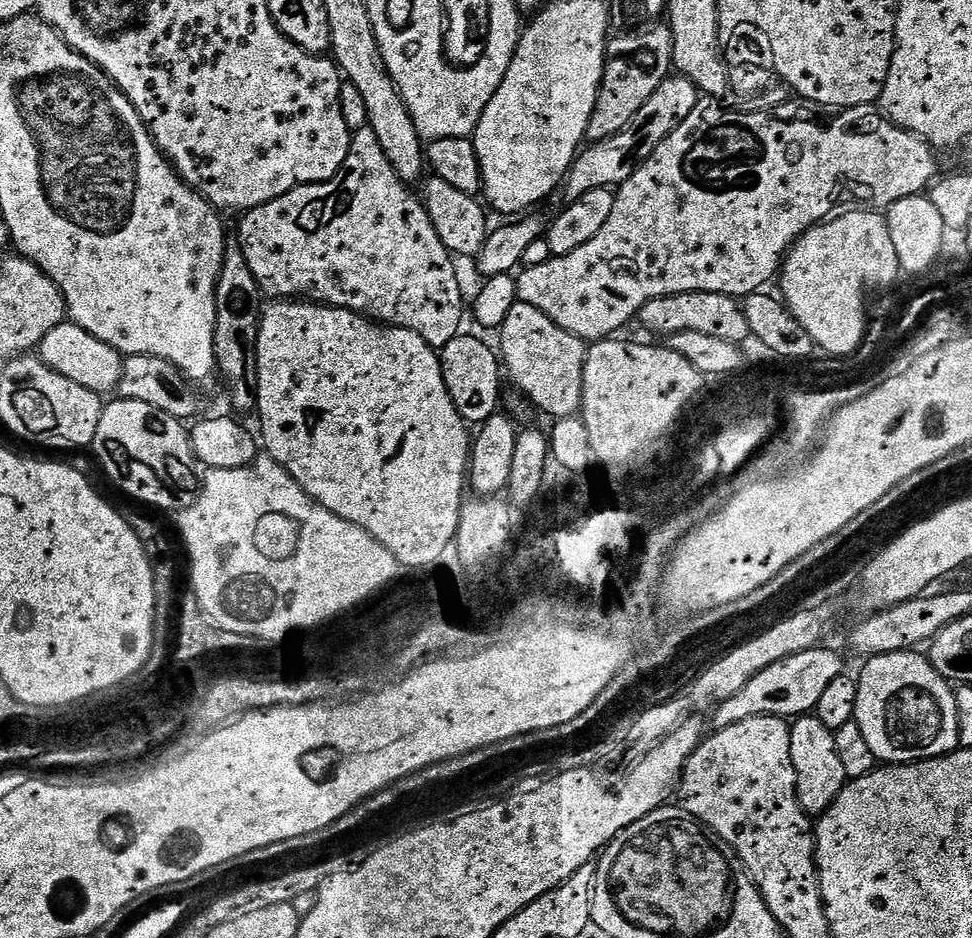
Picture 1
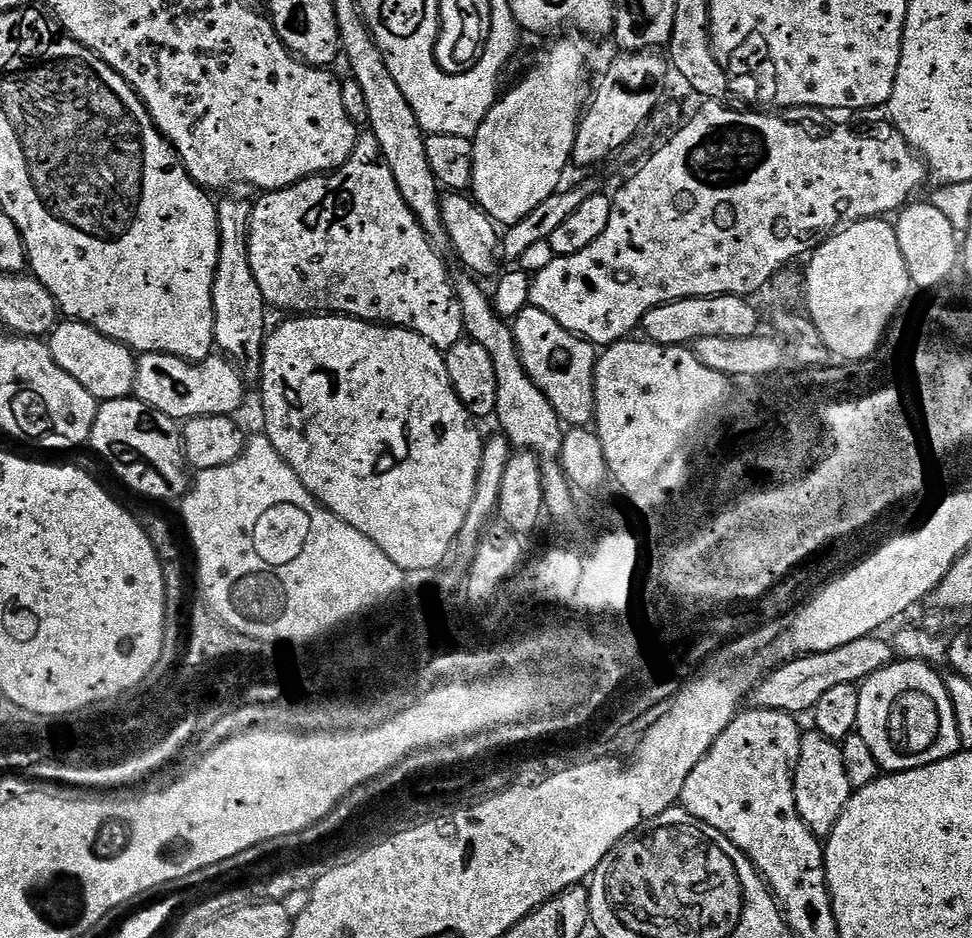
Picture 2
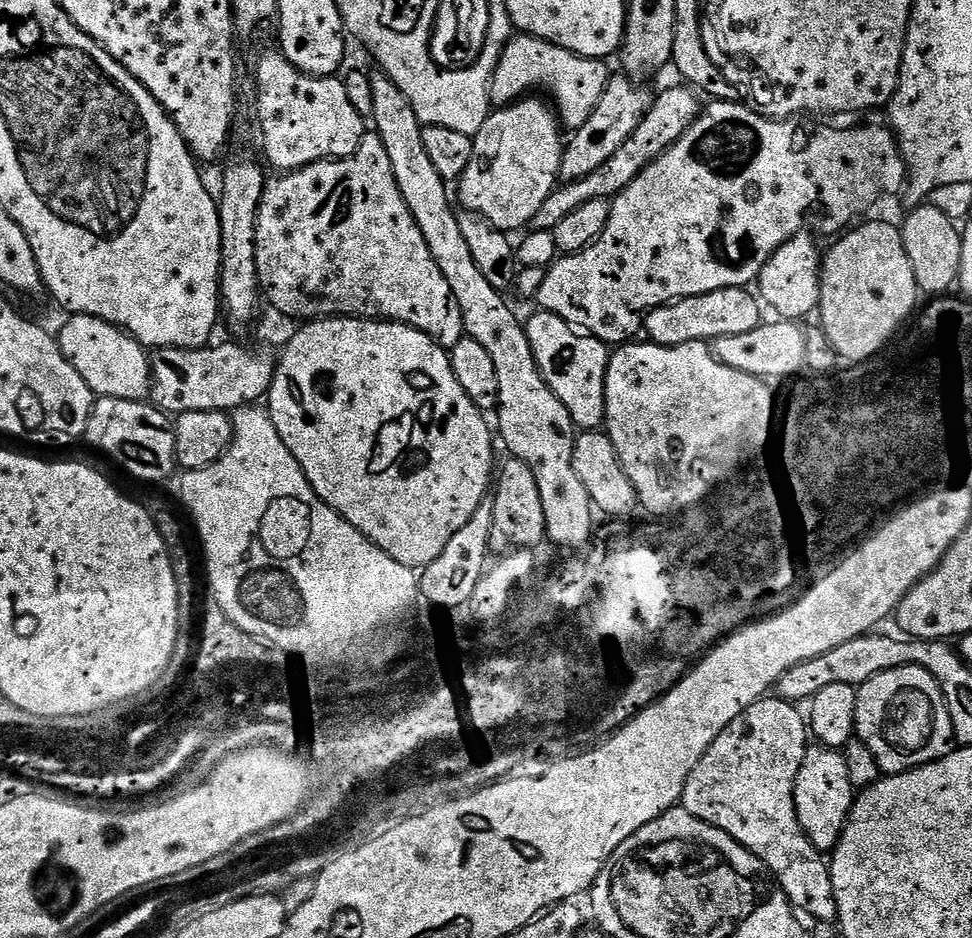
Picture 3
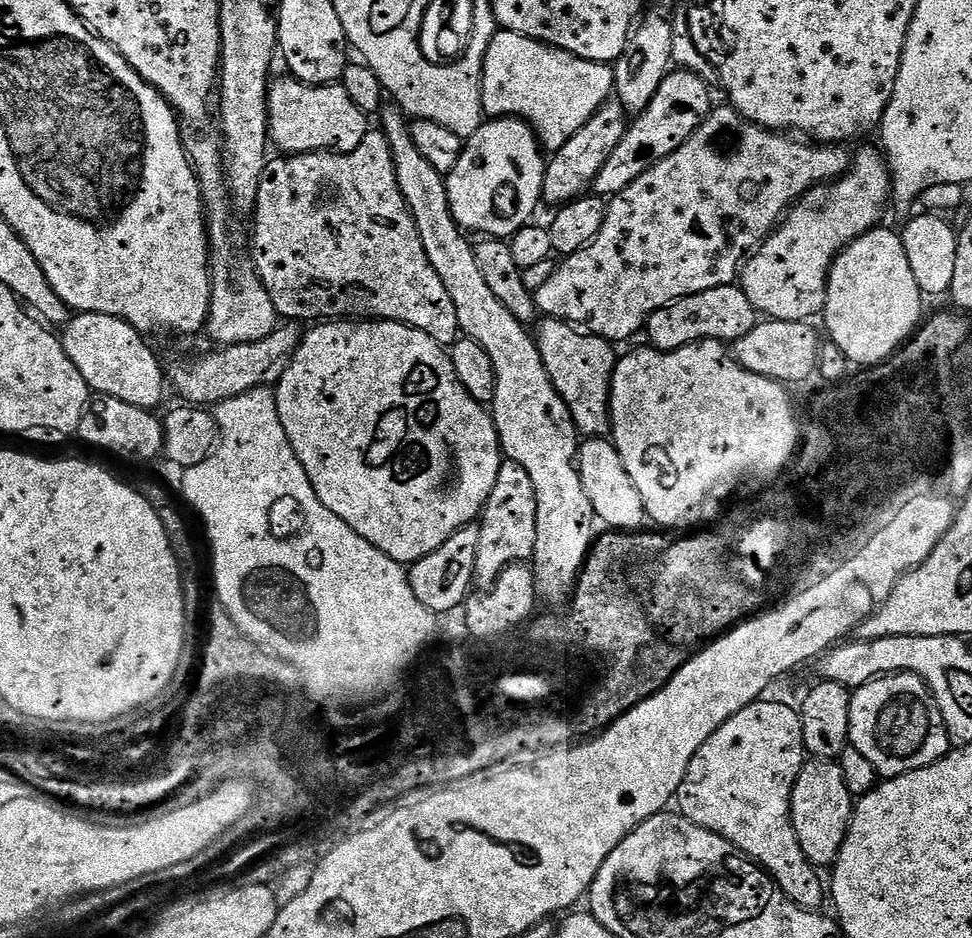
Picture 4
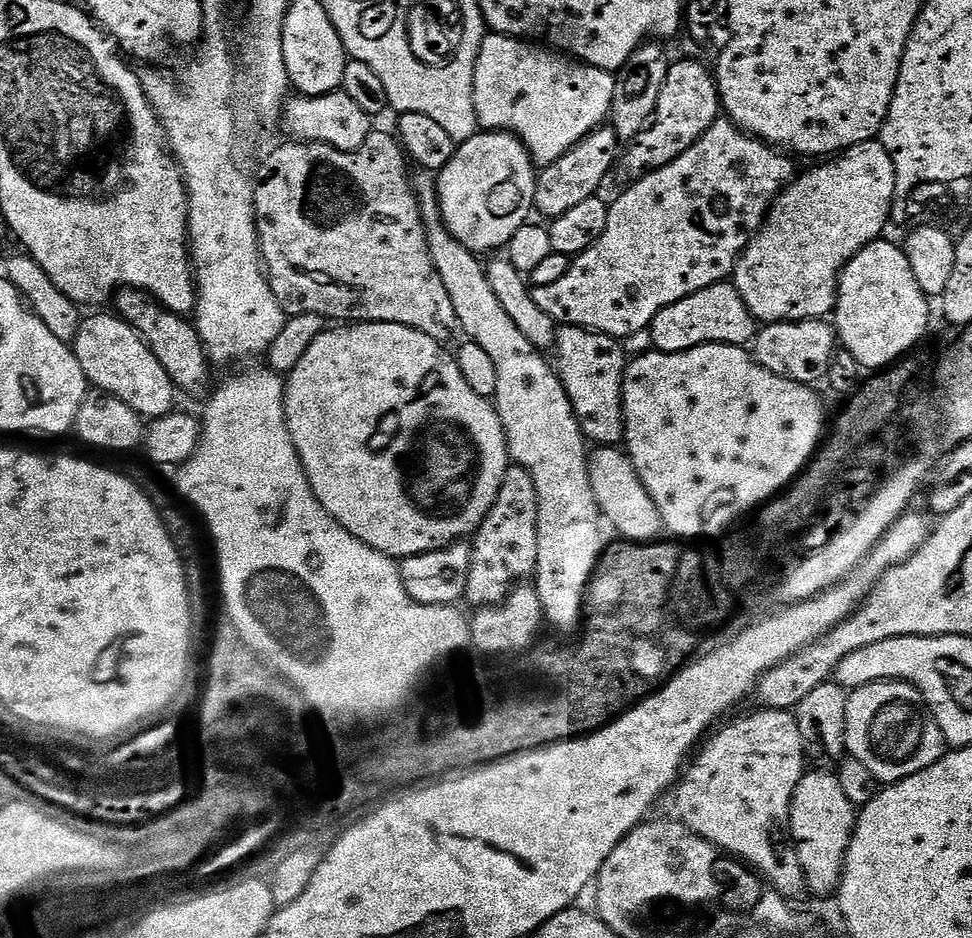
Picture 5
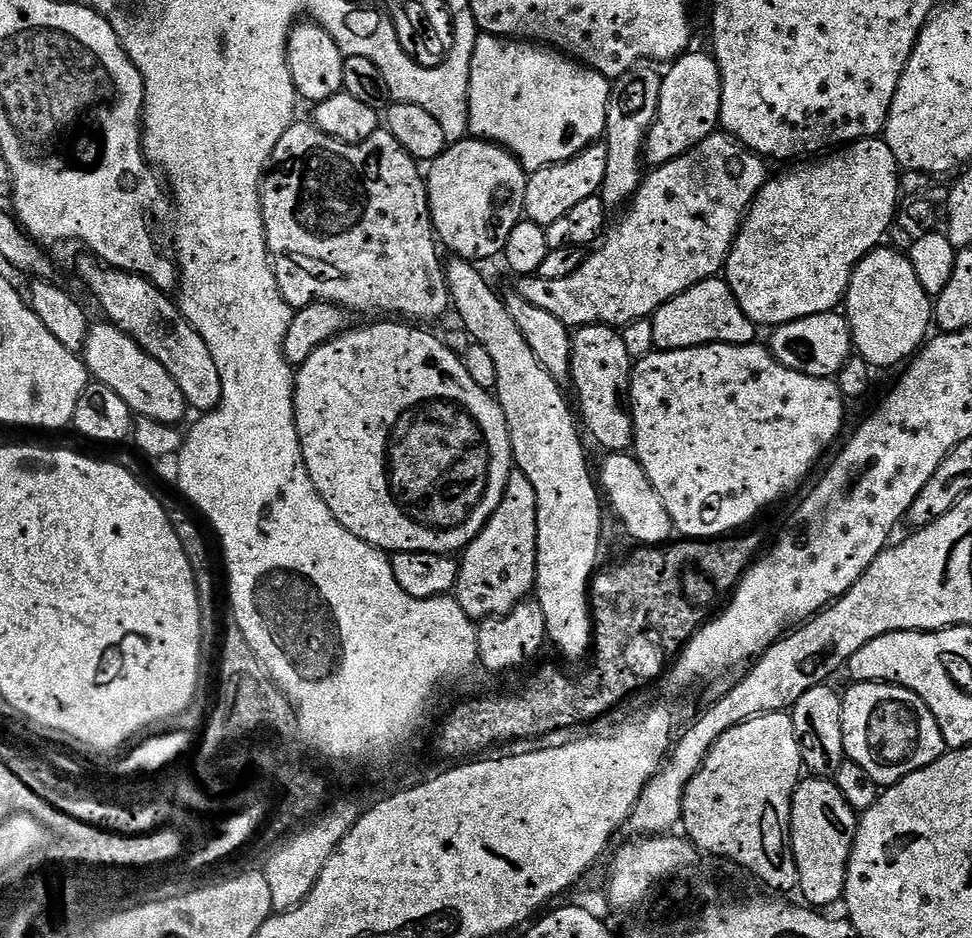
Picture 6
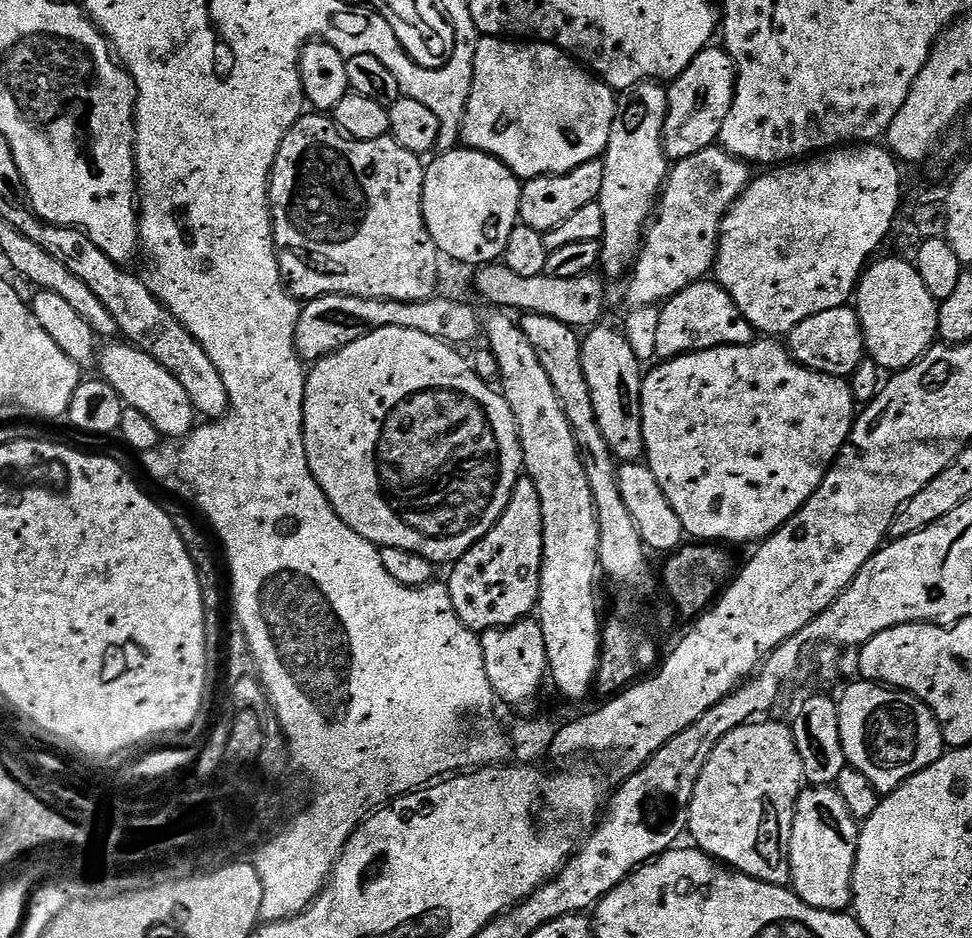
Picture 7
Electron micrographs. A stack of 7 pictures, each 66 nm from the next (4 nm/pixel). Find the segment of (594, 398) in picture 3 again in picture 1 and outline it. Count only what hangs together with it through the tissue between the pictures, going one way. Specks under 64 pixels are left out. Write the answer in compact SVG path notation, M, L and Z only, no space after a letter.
M519 302L510 314L506 314L506 322L498 329L498 336L498 352L507 379L509 376L536 407L556 420L564 420L580 412L585 341L562 330L546 314L542 314L542 310Z

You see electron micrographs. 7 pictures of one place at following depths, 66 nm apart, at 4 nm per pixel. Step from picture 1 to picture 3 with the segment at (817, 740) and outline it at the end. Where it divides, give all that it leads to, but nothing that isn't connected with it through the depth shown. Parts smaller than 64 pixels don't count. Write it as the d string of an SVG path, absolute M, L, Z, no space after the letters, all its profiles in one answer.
M809 746L798 770L794 786L794 806L806 838L810 838L810 842L820 853L831 853L836 847L852 812L853 799L854 789L850 782L850 774L846 774L846 758L843 751Z

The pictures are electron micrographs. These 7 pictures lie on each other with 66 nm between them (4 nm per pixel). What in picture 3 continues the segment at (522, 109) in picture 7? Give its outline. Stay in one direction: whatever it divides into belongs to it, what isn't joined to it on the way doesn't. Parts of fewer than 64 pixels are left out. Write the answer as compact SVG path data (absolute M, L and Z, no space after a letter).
M516 34L498 58L498 66L488 83L488 98L493 105L503 106L515 104L529 94L548 92L547 99L554 105L561 125L565 129L575 130L584 125L590 114L594 114L594 106L598 106L602 90L606 90L610 79L606 65L604 60L591 60L545 40Z

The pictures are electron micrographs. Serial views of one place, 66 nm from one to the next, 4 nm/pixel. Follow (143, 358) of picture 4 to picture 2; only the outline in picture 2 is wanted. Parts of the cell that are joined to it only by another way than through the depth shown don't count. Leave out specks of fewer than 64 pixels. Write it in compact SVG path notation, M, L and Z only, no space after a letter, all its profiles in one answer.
M65 319L57 323L46 340L53 358L78 382L78 386L86 386L86 390L97 402L105 400L126 400L133 395L132 387L136 381L136 361L132 349L117 340L106 338L98 330L94 330L81 320Z

